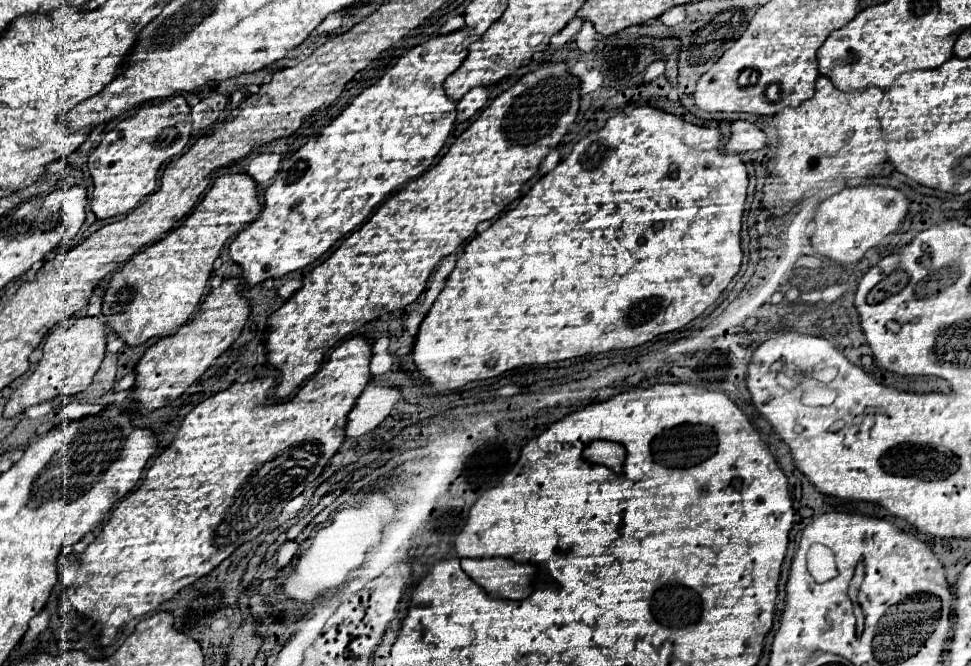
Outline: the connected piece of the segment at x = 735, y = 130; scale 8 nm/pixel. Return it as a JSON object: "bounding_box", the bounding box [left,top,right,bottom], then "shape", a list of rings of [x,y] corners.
{"bounding_box":[724,120,766,152],"shape":[[[734,120],[730,128],[730,138],[726,140],[724,148],[728,152],[752,152],[752,150],[762,150],[766,146],[766,136],[760,128],[746,120]]]}

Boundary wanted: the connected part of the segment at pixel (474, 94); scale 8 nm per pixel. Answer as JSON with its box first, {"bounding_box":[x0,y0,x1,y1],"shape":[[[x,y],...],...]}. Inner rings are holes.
{"bounding_box":[456,88,488,122],"shape":[[[476,88],[470,90],[458,104],[456,104],[456,122],[466,122],[470,120],[478,110],[482,110],[482,106],[488,102],[488,88]]]}

